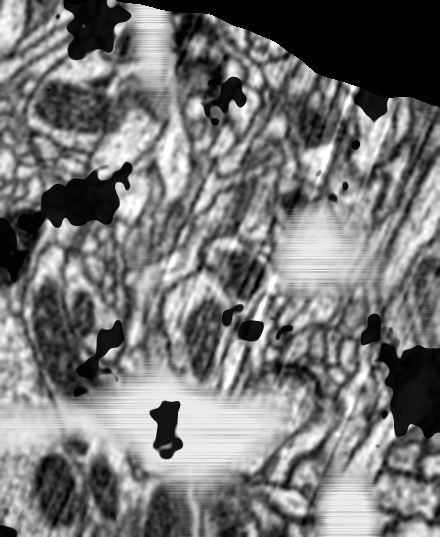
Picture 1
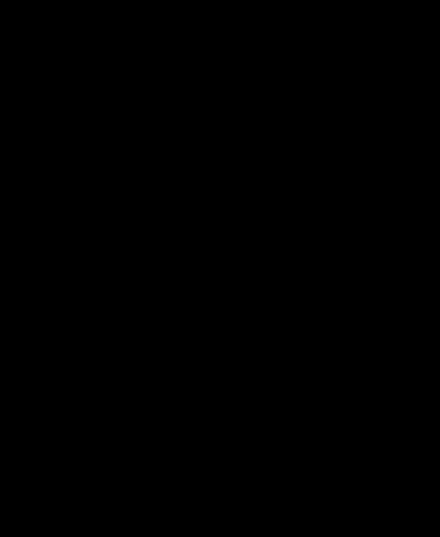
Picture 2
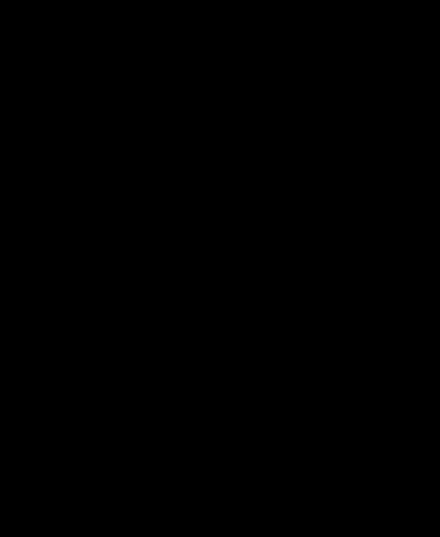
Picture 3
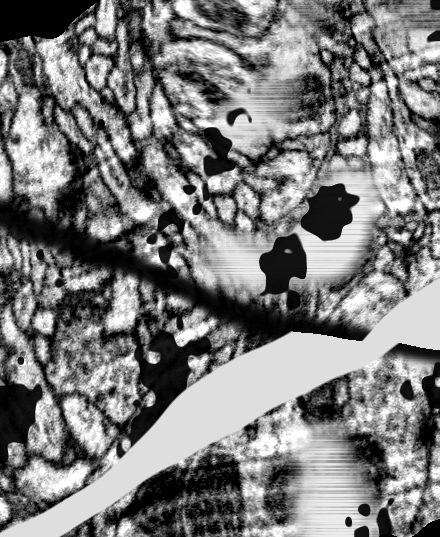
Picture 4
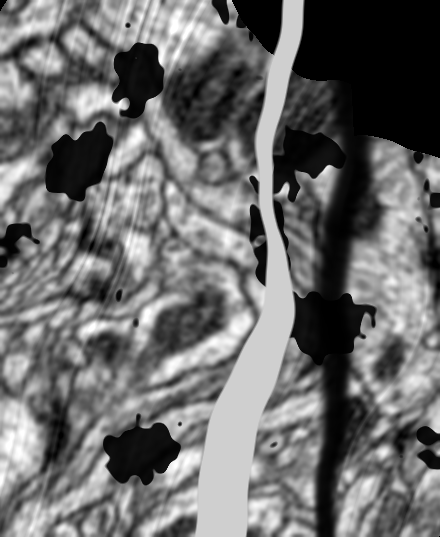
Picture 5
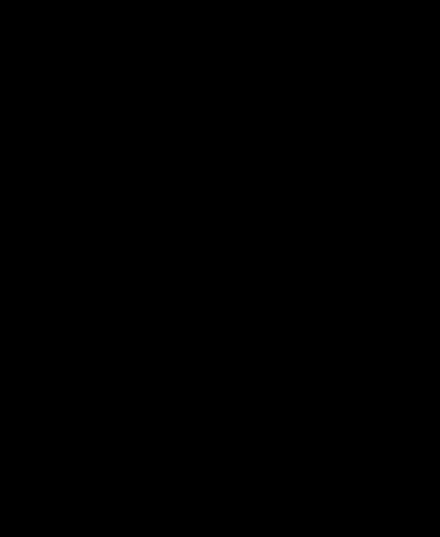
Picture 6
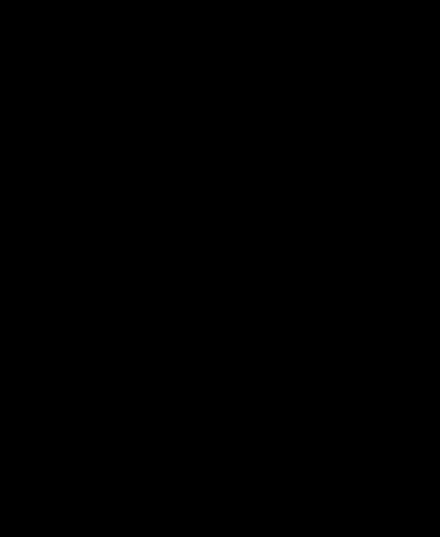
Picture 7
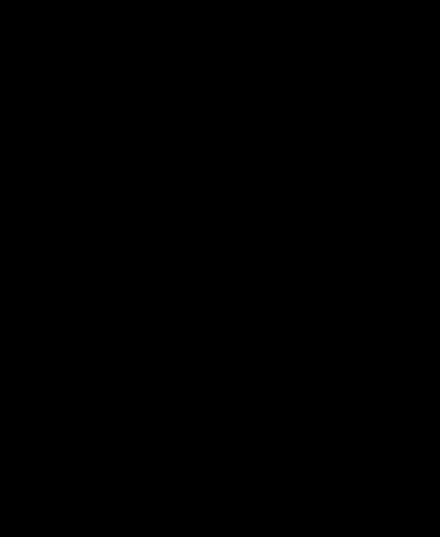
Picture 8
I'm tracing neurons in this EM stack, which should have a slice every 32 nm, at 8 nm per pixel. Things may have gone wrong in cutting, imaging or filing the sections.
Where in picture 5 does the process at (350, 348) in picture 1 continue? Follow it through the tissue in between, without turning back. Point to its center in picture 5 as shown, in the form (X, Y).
(49, 236)

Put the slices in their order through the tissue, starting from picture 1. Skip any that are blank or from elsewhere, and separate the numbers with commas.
1, 4, 5

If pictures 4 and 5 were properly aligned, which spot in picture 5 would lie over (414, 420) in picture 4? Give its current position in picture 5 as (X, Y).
(418, 268)

